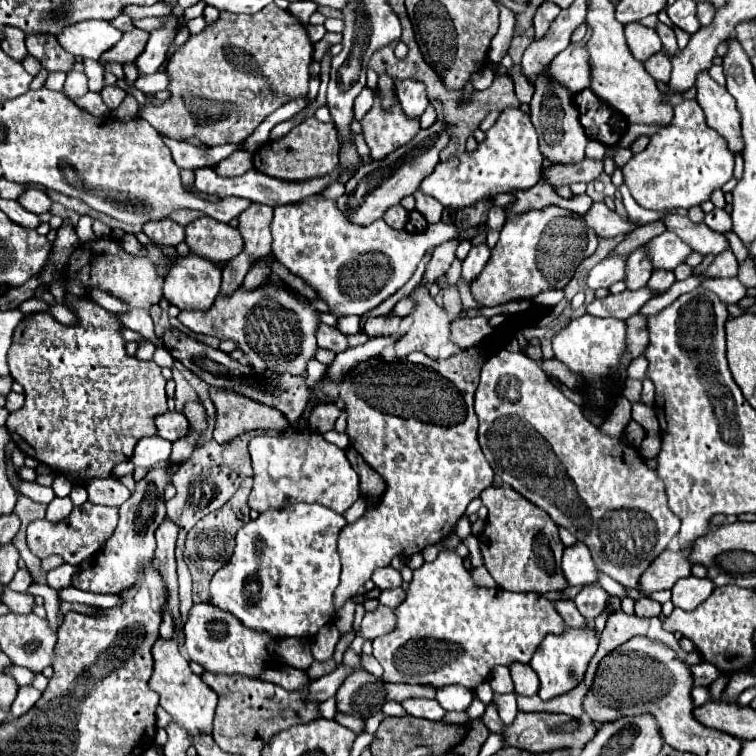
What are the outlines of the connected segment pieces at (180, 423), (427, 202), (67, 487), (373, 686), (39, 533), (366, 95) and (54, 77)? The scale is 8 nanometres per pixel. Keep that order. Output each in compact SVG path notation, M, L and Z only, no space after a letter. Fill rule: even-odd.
M168 410L164 414L158 414L154 418L154 424L156 424L158 436L162 436L170 442L174 442L176 438L182 438L182 434L186 434L186 430L188 430L186 416L176 410Z
M414 194L414 198L416 198L416 210L422 212L422 216L424 216L430 224L436 224L436 222L440 220L440 216L442 216L444 206L442 206L438 200L428 198L428 196L424 196L424 194Z
M58 475L55 477L52 488L57 497L66 497L70 494L73 483L65 476Z
M350 648L344 652L344 666L352 668L352 674L342 682L336 692L336 710L356 718L370 718L380 712L382 704L388 702L388 684L378 682L376 676L360 668L360 656Z
M84 502L82 506L74 508L68 518L64 518L60 522L48 522L46 518L30 522L30 526L28 526L28 548L40 560L56 554L64 562L78 566L78 562L84 562L86 558L90 558L92 554L96 554L100 550L100 544L106 538L110 538L116 524L118 524L118 510L114 506L98 506L92 502Z
M364 88L358 94L356 102L354 102L354 116L356 116L356 120L360 120L370 110L370 106L372 106L372 90L370 88Z
M62 72L49 73L44 86L50 90L62 92L66 74Z

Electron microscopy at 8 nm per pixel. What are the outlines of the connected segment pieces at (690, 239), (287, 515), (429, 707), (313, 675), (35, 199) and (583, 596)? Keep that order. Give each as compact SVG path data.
M668 214L662 218L666 230L674 232L678 238L682 238L694 252L700 252L702 256L706 254L720 254L722 250L728 248L728 240L710 230L704 222L702 224L694 224L688 216L680 216L680 214Z
M302 502L302 504L292 504L292 506L286 506L286 508L280 508L280 510L266 510L266 512L262 512L256 520L250 520L246 526L242 526L238 530L232 558L212 578L210 602L220 606L222 610L230 610L236 618L242 620L242 624L246 624L250 628L256 628L256 630L266 630L274 638L290 638L290 636L294 636L294 638L304 638L304 636L312 638L320 626L324 626L326 622L334 620L332 594L334 594L334 590L336 590L336 586L340 582L340 558L338 558L338 552L336 552L336 538L338 538L338 532L342 530L342 526L346 526L346 520L340 514L336 514L334 510L328 510L322 504L304 504Z
M406 698L402 700L402 708L416 716L416 718L426 718L426 720L442 720L446 710L438 704L438 700L428 700L428 698Z
M330 658L328 662L314 661L306 670L306 673L310 680L314 680L332 672L334 668L336 668L336 660L334 660L334 658Z
M26 190L26 192L20 194L18 204L20 204L22 208L26 208L28 212L42 214L42 212L48 212L48 210L50 210L52 200L50 200L48 194L42 192L42 190Z
M594 582L594 584L582 586L582 590L574 598L574 602L576 602L576 608L580 610L580 614L586 620L594 620L602 612L602 608L606 604L606 598L608 598L608 592Z

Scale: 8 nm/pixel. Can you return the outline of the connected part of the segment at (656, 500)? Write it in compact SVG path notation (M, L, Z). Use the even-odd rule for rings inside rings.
M500 350L484 362L474 410L480 422L478 440L482 452L502 484L514 488L532 504L546 510L558 526L566 528L578 538L578 542L586 544L600 572L608 574L622 586L638 588L640 574L680 530L680 520L668 510L662 480L644 464L638 450L604 436L584 416L582 406L568 400L550 382L542 370L542 362L532 360L522 352Z

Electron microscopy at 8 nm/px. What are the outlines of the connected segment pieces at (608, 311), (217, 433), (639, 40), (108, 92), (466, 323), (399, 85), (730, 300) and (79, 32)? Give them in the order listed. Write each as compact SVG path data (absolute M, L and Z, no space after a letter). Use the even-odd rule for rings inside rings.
M624 290L620 294L610 294L602 300L594 300L586 306L586 312L592 316L612 316L618 320L626 320L628 316L634 316L650 298L654 296L652 290Z
M212 388L210 396L216 404L214 440L218 444L230 442L250 430L286 430L288 418L276 408L264 406L242 394Z
M638 22L626 24L626 42L632 52L632 56L640 62L644 62L650 54L656 54L662 50L662 42L654 28L642 26Z
M106 86L106 88L102 88L100 96L102 96L104 104L106 104L110 110L116 110L116 108L120 106L120 102L124 100L126 92L124 92L122 88L118 88L118 86Z
M482 316L454 320L450 324L450 330L452 330L452 340L458 346L458 350L464 350L464 348L470 348L470 346L480 343L480 340L492 332L492 328L490 326L486 328L486 326L488 326L488 322Z
M398 80L394 84L396 96L402 102L402 110L408 116L422 116L428 106L426 86L420 80Z
M706 278L700 286L712 290L726 304L736 304L740 298L746 296L746 288L744 284L740 284L738 278Z
M84 20L64 26L56 36L58 44L66 52L70 52L72 56L92 60L98 60L100 54L112 48L120 38L122 32L104 20Z

